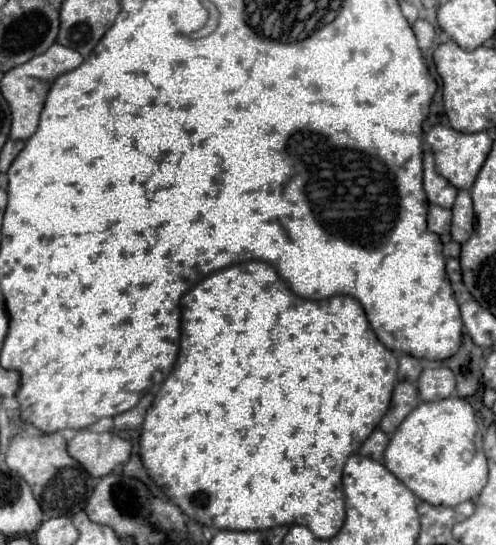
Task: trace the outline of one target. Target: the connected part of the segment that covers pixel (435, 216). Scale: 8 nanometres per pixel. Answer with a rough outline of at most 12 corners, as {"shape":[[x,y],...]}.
{"shape":[[430,205],[428,229],[450,233],[452,211]]}

